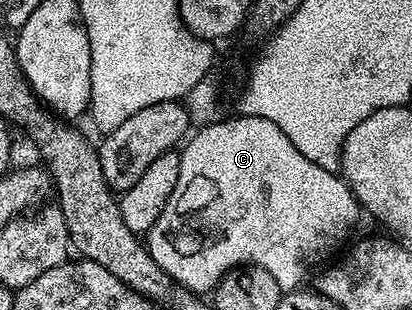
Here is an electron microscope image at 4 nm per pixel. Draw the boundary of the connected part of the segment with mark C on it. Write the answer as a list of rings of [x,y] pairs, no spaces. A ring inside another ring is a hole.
[[[242,113],[236,114],[236,116],[236,119],[221,120],[222,118],[220,118],[218,121],[200,126],[199,132],[195,136],[192,134],[182,144],[179,151],[181,173],[177,177],[177,185],[173,189],[161,217],[157,217],[153,229],[145,236],[147,252],[153,257],[153,261],[157,261],[157,265],[161,265],[161,269],[165,269],[165,273],[169,273],[169,277],[175,279],[176,283],[196,293],[214,292],[215,286],[231,270],[248,265],[269,269],[269,273],[273,273],[273,277],[277,277],[277,285],[283,292],[294,291],[304,286],[303,278],[306,277],[310,267],[318,268],[324,262],[322,259],[326,255],[333,254],[338,249],[339,243],[346,241],[347,234],[354,229],[355,222],[358,221],[359,215],[361,216],[361,208],[355,199],[355,194],[352,193],[344,179],[336,172],[321,169],[321,165],[309,161],[309,157],[305,157],[305,153],[301,153],[301,149],[297,149],[297,145],[293,145],[293,141],[289,141],[289,137],[285,137],[285,133],[281,133],[281,129],[277,129],[277,125],[273,125],[273,121],[269,121],[265,117]]]

